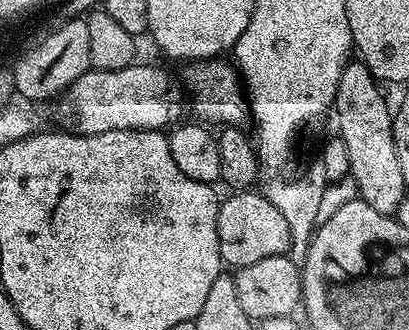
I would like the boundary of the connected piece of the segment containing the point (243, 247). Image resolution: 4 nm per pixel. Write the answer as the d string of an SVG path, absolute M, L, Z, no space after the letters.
M231 192L228 198L224 197L219 203L219 215L217 216L217 240L219 251L224 263L228 267L238 268L257 264L257 260L265 260L278 254L287 254L290 248L289 223L281 216L277 208L268 200L266 193L259 192Z

